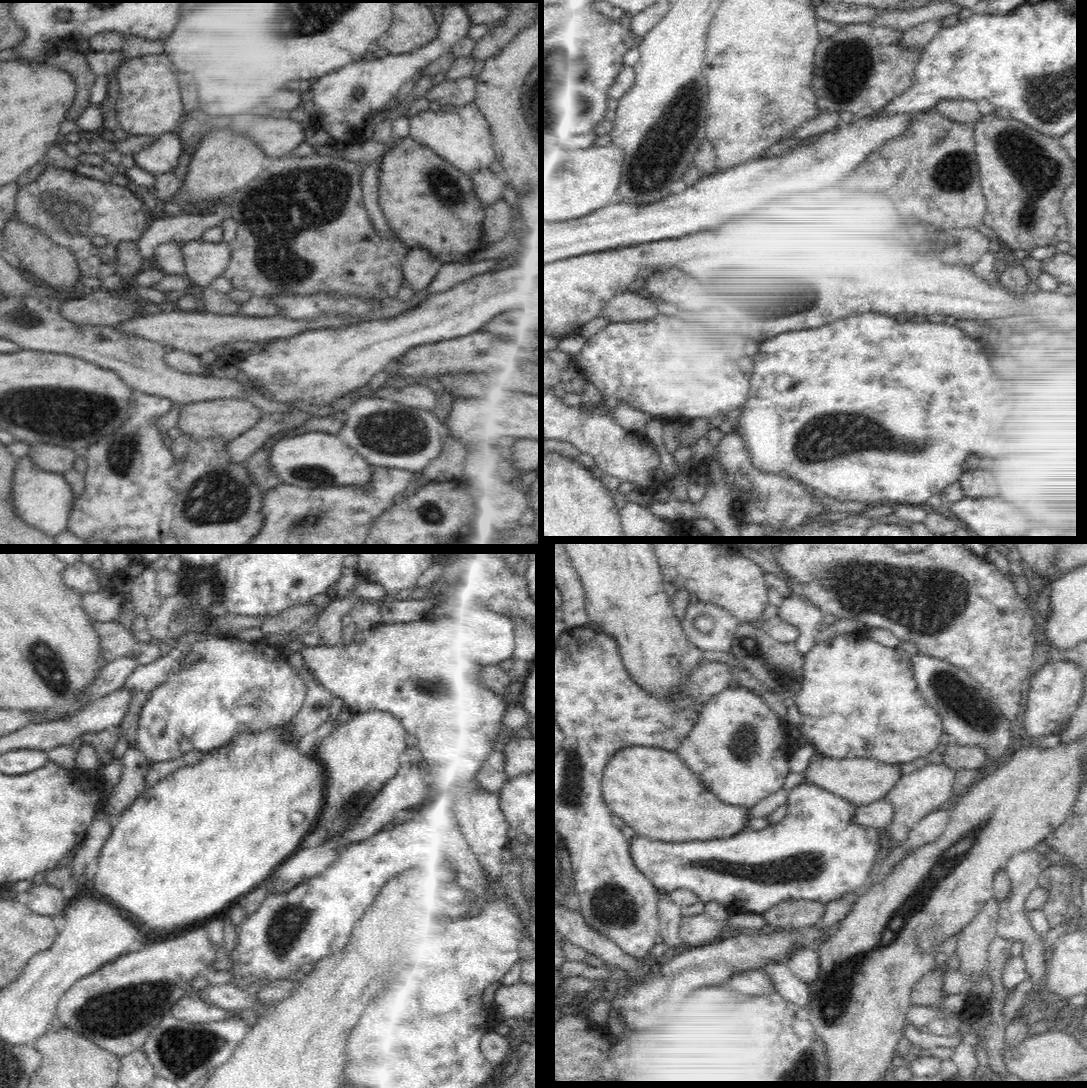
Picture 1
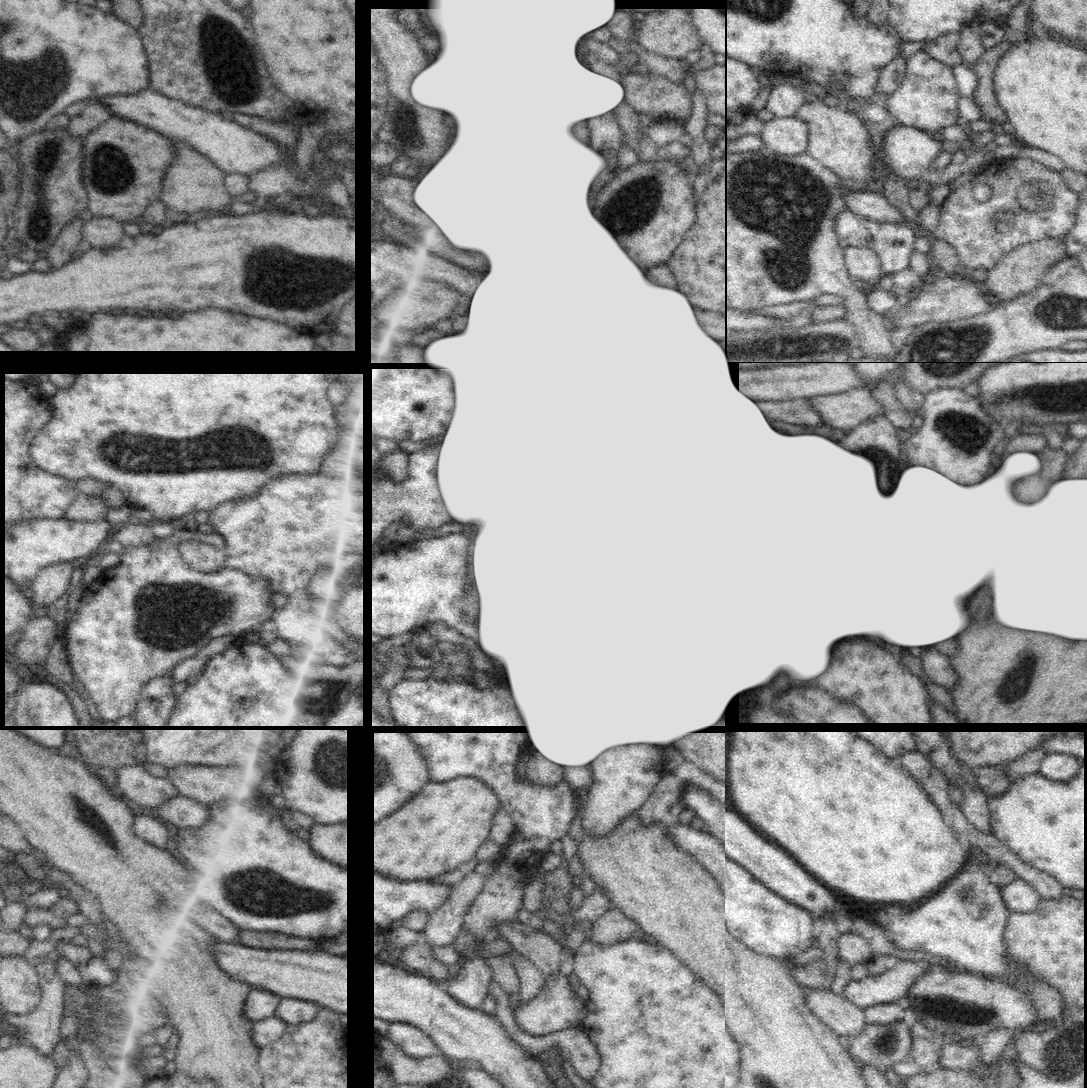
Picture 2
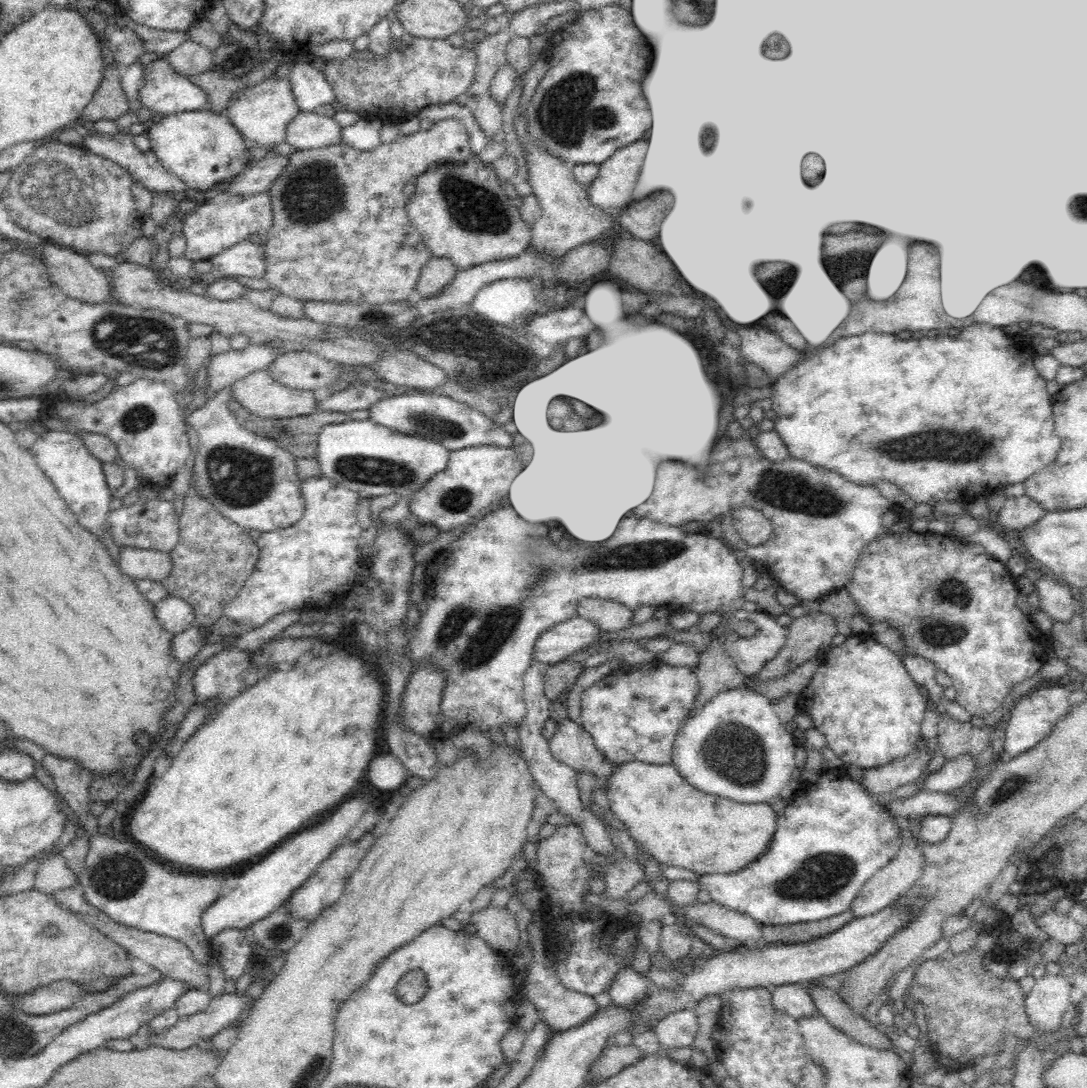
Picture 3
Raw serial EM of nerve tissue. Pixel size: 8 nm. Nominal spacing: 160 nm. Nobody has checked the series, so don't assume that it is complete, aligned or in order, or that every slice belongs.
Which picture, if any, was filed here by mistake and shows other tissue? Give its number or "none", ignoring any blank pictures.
none

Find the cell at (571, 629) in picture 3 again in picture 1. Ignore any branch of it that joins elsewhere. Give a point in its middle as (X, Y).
(486, 637)

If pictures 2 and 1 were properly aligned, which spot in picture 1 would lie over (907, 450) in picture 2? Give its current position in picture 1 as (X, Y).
(183, 455)

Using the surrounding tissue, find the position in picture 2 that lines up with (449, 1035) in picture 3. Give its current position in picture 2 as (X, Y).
(645, 1050)

